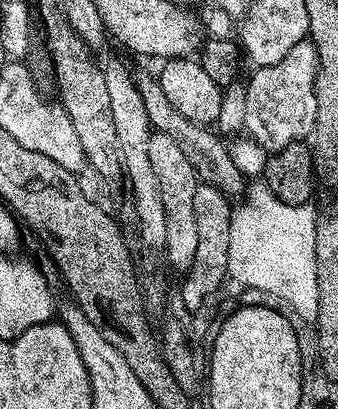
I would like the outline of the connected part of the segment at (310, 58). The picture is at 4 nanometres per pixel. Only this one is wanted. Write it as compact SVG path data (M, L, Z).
M311 39L298 42L298 46L294 46L294 50L286 54L286 58L282 58L282 62L256 68L253 73L245 83L245 133L270 154L288 145L305 141L313 133L318 118L318 54Z

